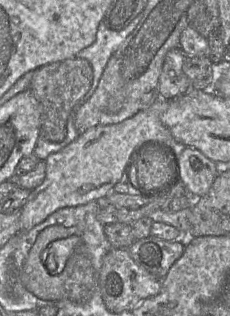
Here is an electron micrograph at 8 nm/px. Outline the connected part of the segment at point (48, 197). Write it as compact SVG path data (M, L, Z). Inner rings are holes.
M159 98L150 107L121 123L92 127L60 151L48 156L43 182L31 190L20 209L20 232L30 230L58 209L85 205L106 197L127 171L132 155L142 145L158 143L178 153L186 148L176 142L161 121L169 101Z

